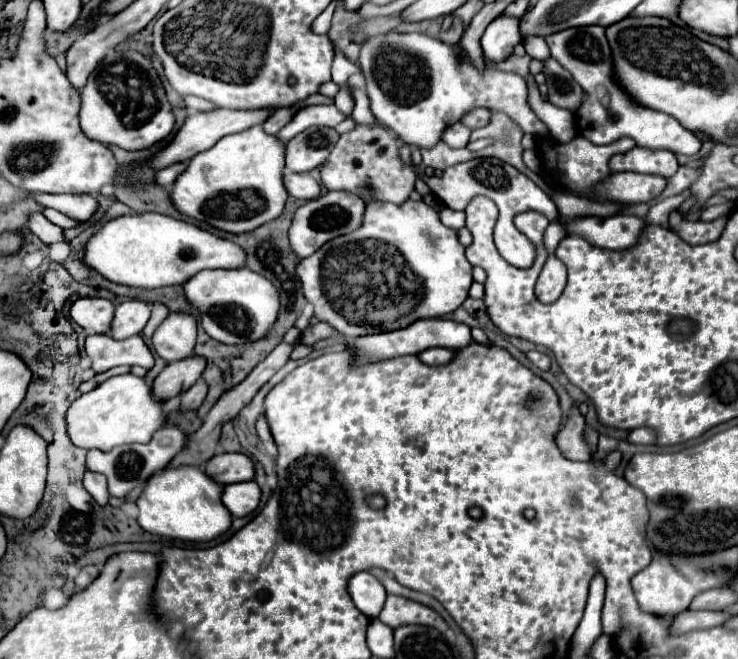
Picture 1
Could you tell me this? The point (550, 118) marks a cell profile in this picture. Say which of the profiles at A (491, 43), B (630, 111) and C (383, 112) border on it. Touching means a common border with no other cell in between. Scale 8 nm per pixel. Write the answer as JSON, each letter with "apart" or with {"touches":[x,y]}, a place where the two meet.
{"A":"apart","B":{"touches":[576,123]},"C":{"touches":[535,112]}}

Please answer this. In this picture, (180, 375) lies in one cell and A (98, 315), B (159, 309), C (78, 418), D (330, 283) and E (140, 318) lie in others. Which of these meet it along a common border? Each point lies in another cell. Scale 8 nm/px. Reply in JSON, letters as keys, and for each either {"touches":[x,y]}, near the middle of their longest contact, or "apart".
{"A":"apart","B":"apart","C":{"touches":[153,396]},"D":"apart","E":"apart"}

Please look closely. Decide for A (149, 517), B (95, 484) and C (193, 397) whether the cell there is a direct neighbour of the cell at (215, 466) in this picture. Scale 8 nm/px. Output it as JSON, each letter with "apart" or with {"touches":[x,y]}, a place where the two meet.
{"A":{"touches":[210,478]},"B":"apart","C":"apart"}

